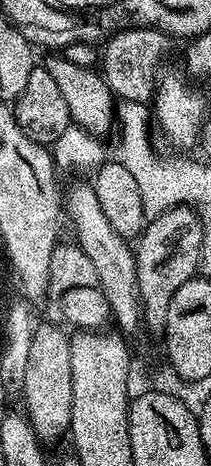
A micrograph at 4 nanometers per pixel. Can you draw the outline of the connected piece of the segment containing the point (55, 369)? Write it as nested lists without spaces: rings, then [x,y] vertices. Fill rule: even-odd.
[[[38,325],[33,332],[31,340],[31,353],[27,355],[27,372],[21,381],[20,393],[25,394],[24,413],[27,415],[33,430],[37,433],[42,443],[53,442],[62,433],[68,431],[71,420],[71,344],[70,335],[64,334],[57,326]]]

